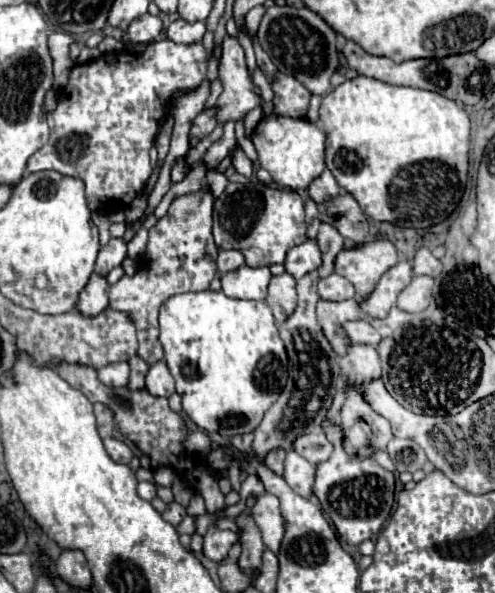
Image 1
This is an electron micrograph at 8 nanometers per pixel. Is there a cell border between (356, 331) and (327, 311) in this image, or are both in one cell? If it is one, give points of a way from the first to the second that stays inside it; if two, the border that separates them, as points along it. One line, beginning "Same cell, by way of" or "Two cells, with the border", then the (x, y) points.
Two cells, with the border (351, 343), (351, 340), (345, 335), (344, 324), (346, 322), (363, 320), (366, 318)

